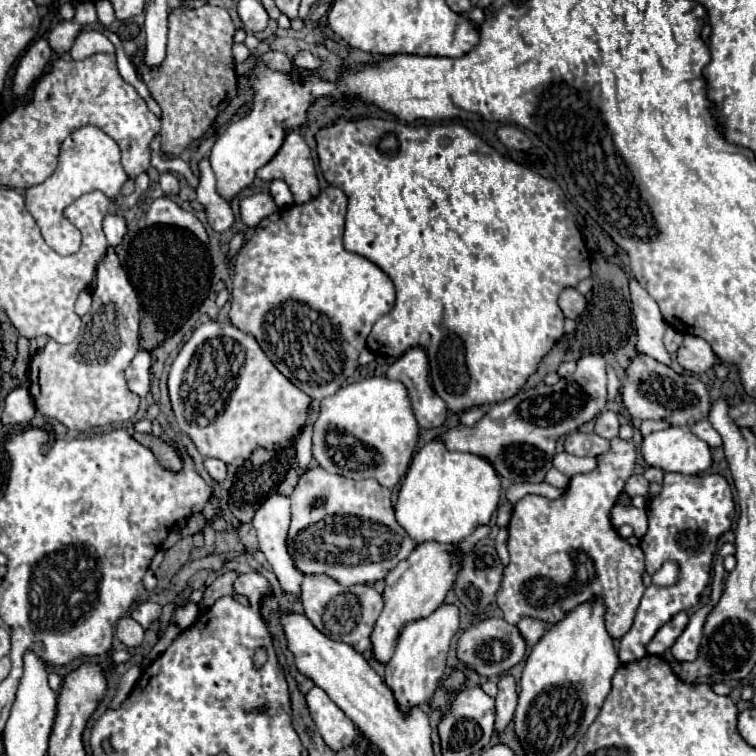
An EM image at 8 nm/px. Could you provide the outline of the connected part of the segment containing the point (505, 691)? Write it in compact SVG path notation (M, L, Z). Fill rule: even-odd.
M506 673L498 681L498 695L496 695L496 725L494 731L496 735L502 735L506 725L512 721L514 709L516 709L518 693L516 693L516 683L514 679Z

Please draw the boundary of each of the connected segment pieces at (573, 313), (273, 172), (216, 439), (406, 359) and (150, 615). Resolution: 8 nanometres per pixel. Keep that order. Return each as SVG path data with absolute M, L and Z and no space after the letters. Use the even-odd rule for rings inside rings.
M564 289L564 291L560 293L558 303L560 303L560 309L564 311L564 315L566 315L568 319L578 319L578 317L584 313L586 305L588 305L586 297L584 297L582 293L578 293L576 289Z
M296 131L288 133L278 155L258 171L258 177L262 181L284 179L294 195L296 205L308 203L320 193L312 153Z
M218 321L202 323L180 349L168 375L168 391L178 427L190 437L200 455L214 457L236 467L244 465L256 449L270 451L296 445L310 405L310 397L274 367L254 337L242 333L232 323Z
M420 347L410 349L396 363L392 363L386 371L386 377L404 383L410 395L414 417L422 429L434 429L446 421L446 405L428 385L428 361Z
M144 601L144 603L140 603L138 607L134 607L130 615L132 615L132 619L136 619L144 629L148 629L154 621L160 619L160 615L162 615L162 605L152 603L152 601Z

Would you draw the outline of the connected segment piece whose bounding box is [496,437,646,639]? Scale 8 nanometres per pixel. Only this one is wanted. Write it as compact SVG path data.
M620 437L610 441L612 449L600 455L600 465L586 475L574 475L568 483L568 489L562 499L544 499L540 495L526 495L514 505L510 523L508 523L508 553L510 563L504 571L502 585L496 593L496 603L504 613L508 623L514 623L514 617L532 617L546 627L556 625L566 617L568 611L578 605L600 599L606 615L606 631L612 639L620 639L620 627L626 627L626 619L634 619L638 603L644 593L642 573L644 573L644 553L640 545L630 545L624 541L610 521L610 511L622 493L624 481L634 473L636 467L636 447L632 441L622 441Z

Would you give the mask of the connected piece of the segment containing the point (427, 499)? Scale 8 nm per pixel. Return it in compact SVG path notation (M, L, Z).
M430 441L412 457L394 511L396 521L416 545L424 541L452 545L472 535L476 527L490 523L498 499L500 479L488 461L472 453L448 451L442 441Z

